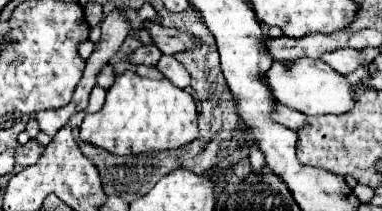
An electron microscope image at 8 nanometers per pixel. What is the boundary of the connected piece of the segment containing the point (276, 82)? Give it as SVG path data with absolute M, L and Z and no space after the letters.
M299 58L291 66L273 62L271 70L267 72L267 84L271 86L273 96L279 104L309 116L343 114L351 110L351 106L355 104L355 90L357 86L361 86L361 82L351 84L345 74L339 74L331 70L331 66L323 64L321 60L311 60L311 58Z

